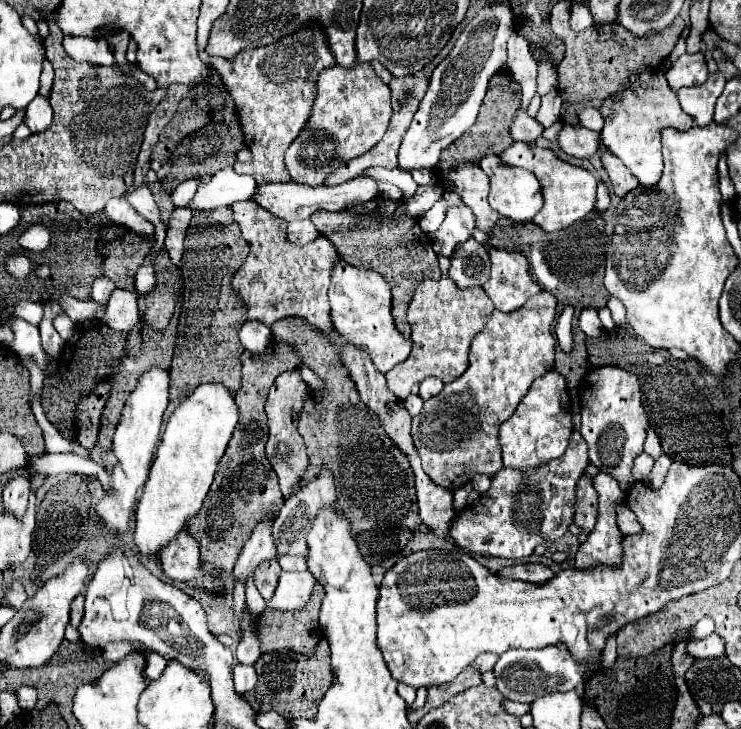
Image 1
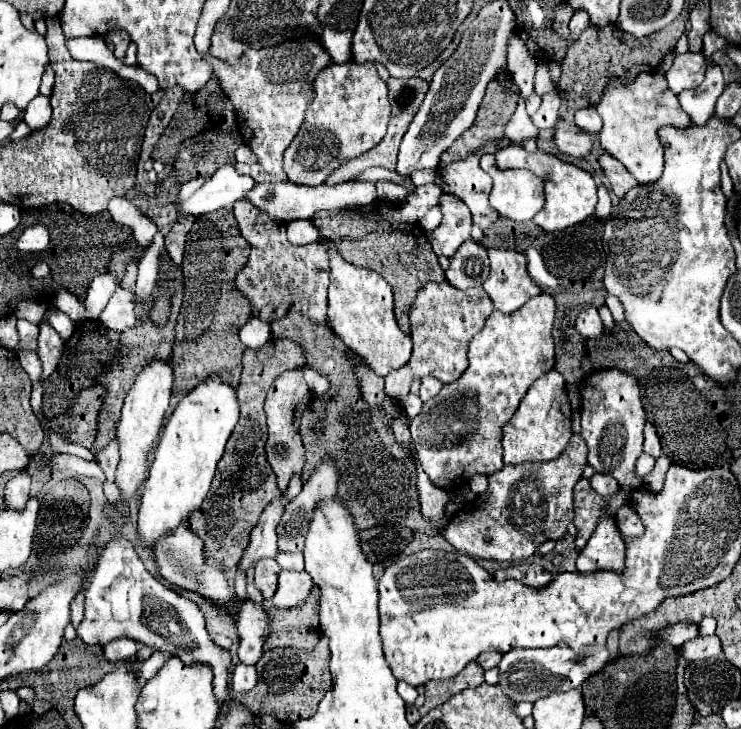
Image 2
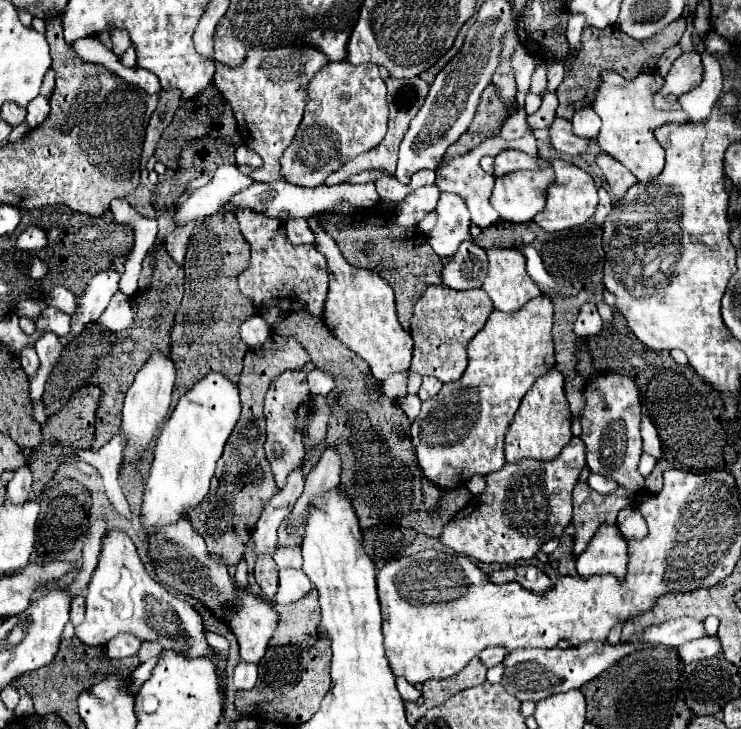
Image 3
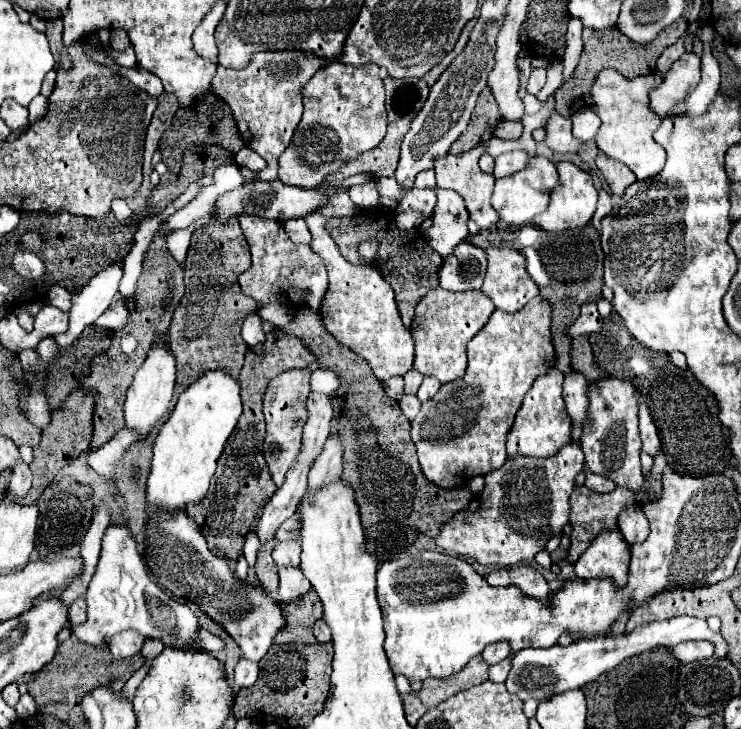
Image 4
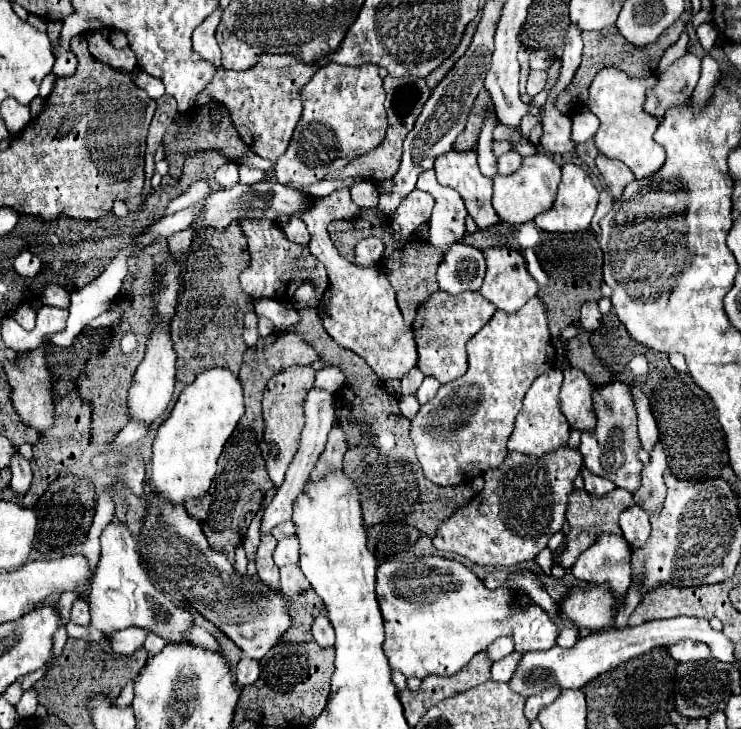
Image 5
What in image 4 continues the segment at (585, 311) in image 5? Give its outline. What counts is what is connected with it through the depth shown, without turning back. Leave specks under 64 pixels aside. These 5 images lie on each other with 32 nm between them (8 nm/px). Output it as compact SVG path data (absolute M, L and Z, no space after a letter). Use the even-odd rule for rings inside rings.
M588 302L582 306L582 314L580 318L574 322L574 326L568 328L568 334L570 336L580 336L580 334L594 334L602 328L602 318L596 310L596 304L594 302Z

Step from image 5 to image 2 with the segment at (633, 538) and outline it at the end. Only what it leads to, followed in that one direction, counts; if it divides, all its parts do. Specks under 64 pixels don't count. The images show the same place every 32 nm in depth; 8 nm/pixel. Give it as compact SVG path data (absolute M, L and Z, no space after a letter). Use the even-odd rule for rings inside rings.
M622 506L618 510L616 526L620 528L622 536L642 536L644 534L644 524L632 506Z

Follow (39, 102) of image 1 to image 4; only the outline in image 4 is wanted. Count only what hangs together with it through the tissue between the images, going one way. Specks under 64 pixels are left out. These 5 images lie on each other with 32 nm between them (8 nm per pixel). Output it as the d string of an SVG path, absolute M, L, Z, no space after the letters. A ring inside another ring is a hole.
M36 96L30 102L30 106L28 106L28 110L30 110L30 124L36 122L36 120L40 120L42 112L46 112L46 106L48 106L48 100L44 96Z

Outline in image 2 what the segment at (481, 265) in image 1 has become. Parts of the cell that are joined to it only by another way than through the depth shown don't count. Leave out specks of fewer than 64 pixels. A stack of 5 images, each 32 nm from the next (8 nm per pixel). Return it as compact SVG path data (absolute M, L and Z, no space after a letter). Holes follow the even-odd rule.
M466 240L458 252L450 258L450 266L444 272L444 280L458 290L482 286L488 278L490 264L486 248L474 240Z

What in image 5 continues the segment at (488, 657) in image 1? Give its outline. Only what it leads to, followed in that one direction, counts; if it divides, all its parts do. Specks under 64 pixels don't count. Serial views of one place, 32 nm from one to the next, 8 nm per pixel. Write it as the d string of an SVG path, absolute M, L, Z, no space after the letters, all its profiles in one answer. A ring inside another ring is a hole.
M500 638L500 640L496 640L494 644L490 644L486 652L488 652L490 660L498 662L500 658L508 656L510 652L514 652L514 644L512 644L512 640L508 640L508 638Z

